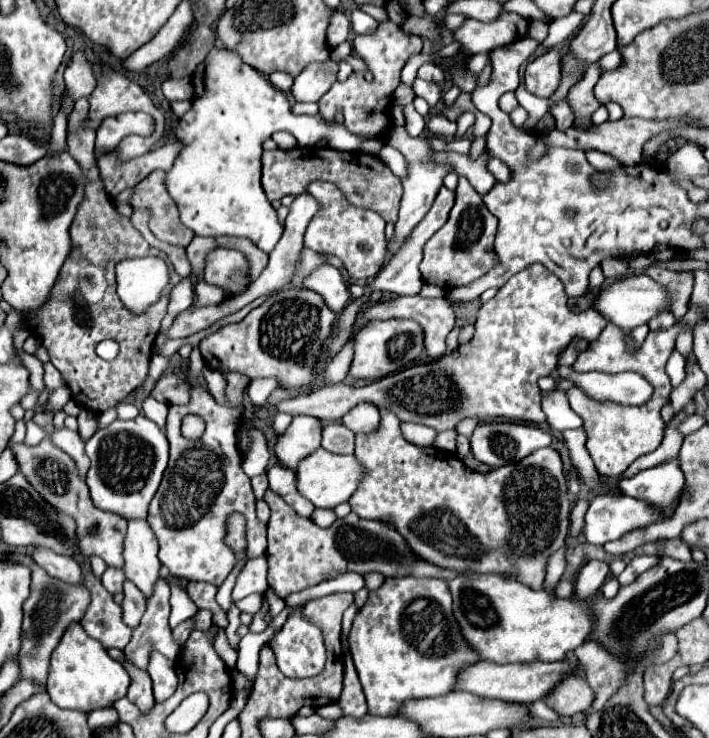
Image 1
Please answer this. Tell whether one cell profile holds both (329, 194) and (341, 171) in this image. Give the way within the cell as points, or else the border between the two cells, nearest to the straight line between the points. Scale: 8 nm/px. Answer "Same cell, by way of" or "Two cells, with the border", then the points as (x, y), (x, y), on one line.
Two cells, with the border (306, 192), (307, 185), (316, 180), (334, 183), (339, 187), (340, 192), (347, 196), (350, 204), (379, 213), (386, 221), (386, 224)

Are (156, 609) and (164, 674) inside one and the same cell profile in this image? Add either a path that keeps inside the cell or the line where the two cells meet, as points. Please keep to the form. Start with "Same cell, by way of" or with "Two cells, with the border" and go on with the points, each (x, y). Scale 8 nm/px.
Two cells, with the border (147, 670), (149, 664), (149, 657), (151, 656), (151, 653), (153, 651), (162, 653), (163, 655), (166, 655), (170, 660), (176, 662)

